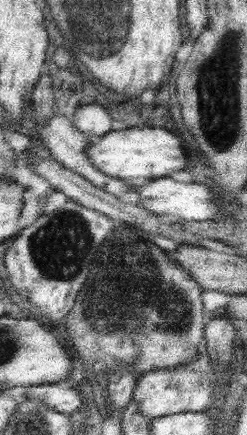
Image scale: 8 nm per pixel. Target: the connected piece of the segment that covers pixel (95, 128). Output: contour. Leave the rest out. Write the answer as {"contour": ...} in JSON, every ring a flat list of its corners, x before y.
{"contour":[[88,104,78,107,72,117,72,124,86,136,88,143,96,143,102,135,110,131,110,122,113,119,104,107]]}

